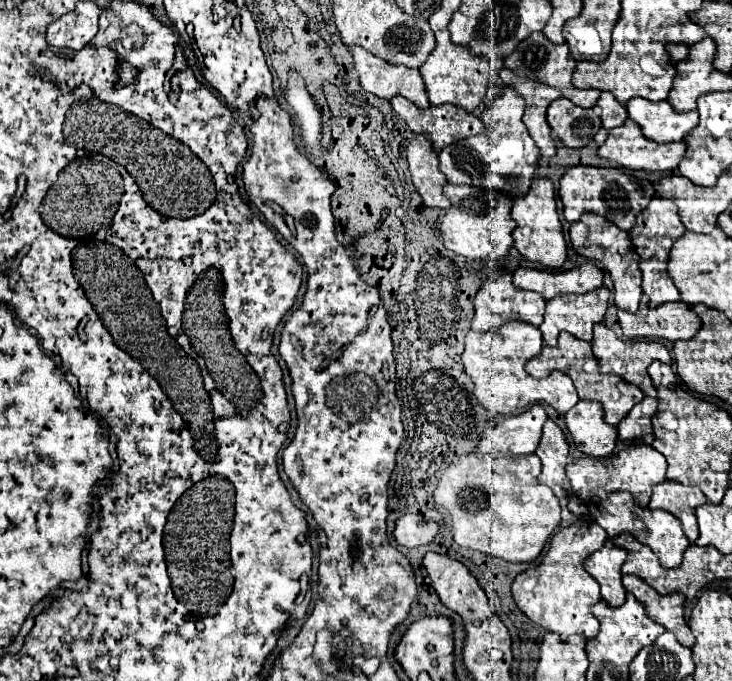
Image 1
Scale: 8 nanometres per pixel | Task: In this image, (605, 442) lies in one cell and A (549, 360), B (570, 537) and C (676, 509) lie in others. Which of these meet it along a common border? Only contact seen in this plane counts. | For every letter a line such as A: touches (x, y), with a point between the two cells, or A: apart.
A: touches (602, 408)
B: apart
C: apart

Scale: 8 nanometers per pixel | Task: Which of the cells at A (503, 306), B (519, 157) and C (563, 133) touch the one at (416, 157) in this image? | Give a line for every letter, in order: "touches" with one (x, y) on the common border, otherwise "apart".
A: apart
B: touches (440, 169)
C: apart

